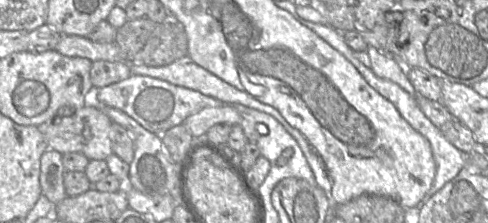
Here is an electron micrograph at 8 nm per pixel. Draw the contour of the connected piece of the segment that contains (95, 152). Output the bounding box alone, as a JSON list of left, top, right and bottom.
[38,105,113,160]

